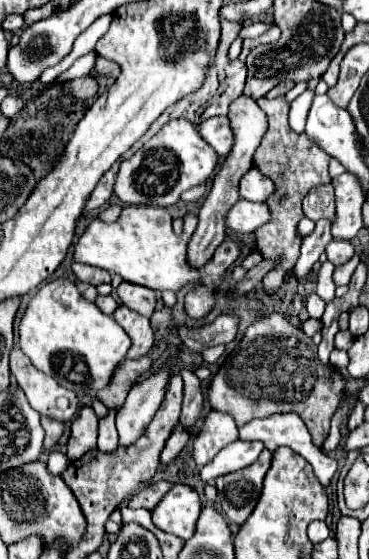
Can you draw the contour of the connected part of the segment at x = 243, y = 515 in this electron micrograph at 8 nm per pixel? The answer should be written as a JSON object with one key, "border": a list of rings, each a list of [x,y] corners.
{"border":[[[263,450],[257,462],[251,466],[217,478],[217,500],[231,522],[241,526],[255,510],[263,490],[263,478],[271,466],[271,458],[273,452]]]}

